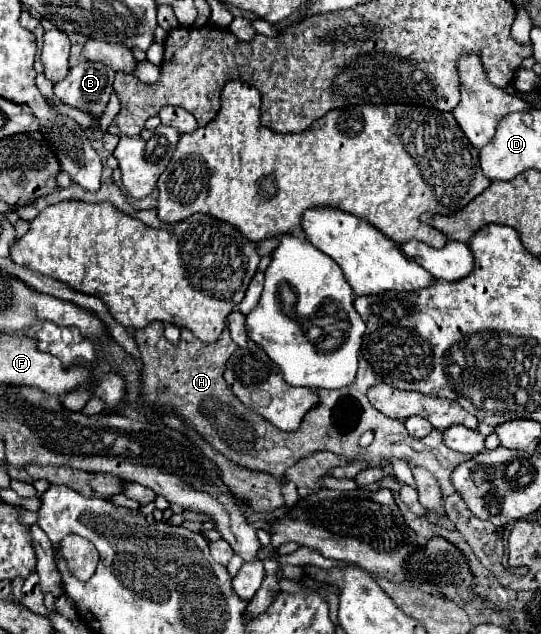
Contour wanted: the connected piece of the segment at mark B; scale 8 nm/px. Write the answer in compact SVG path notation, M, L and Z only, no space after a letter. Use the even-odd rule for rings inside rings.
M79 63L69 69L69 75L55 83L55 97L75 109L81 109L91 117L91 133L97 141L103 139L101 117L113 93L115 71L103 63Z

